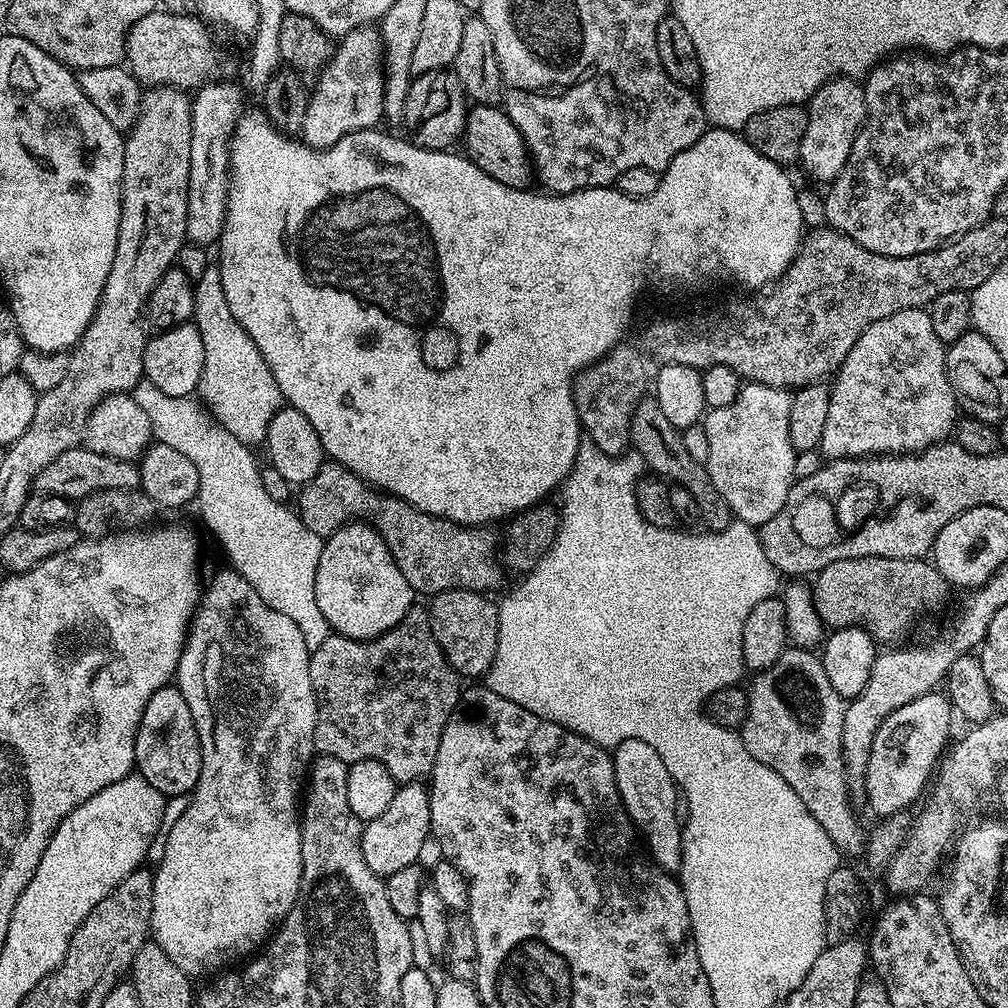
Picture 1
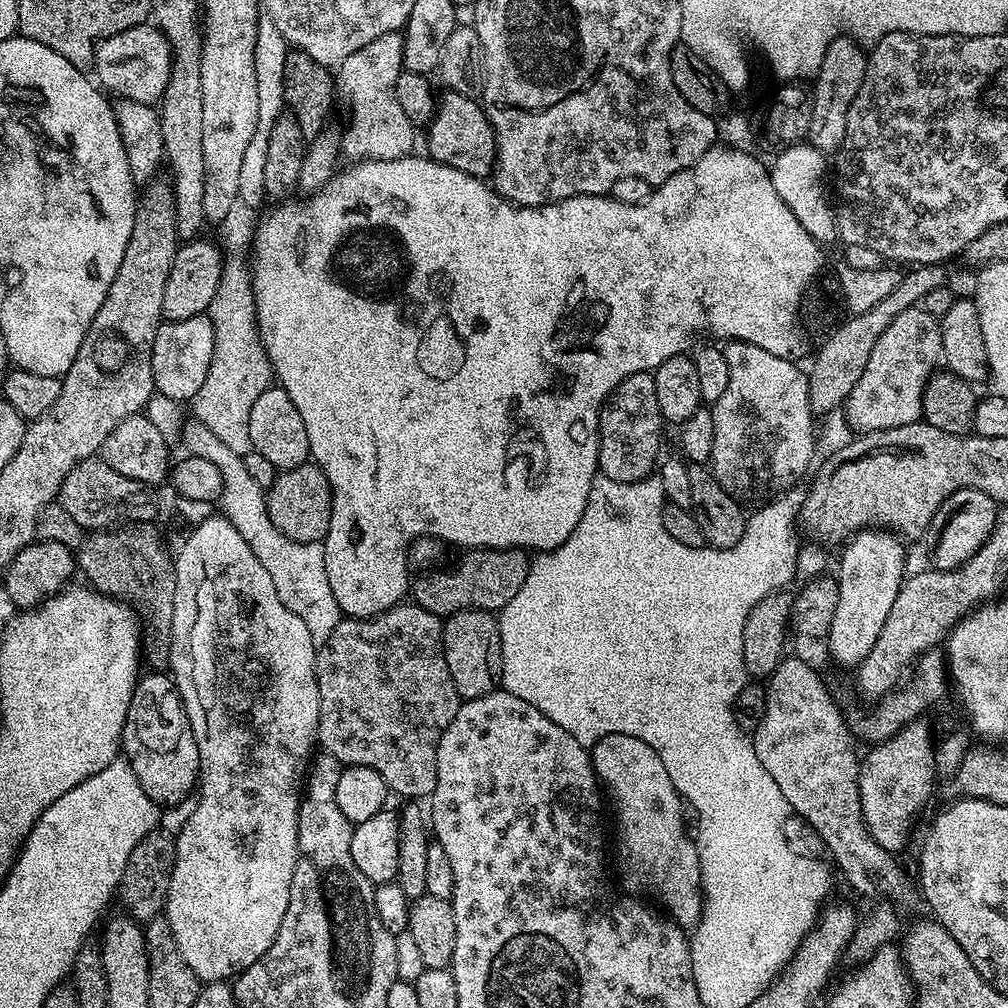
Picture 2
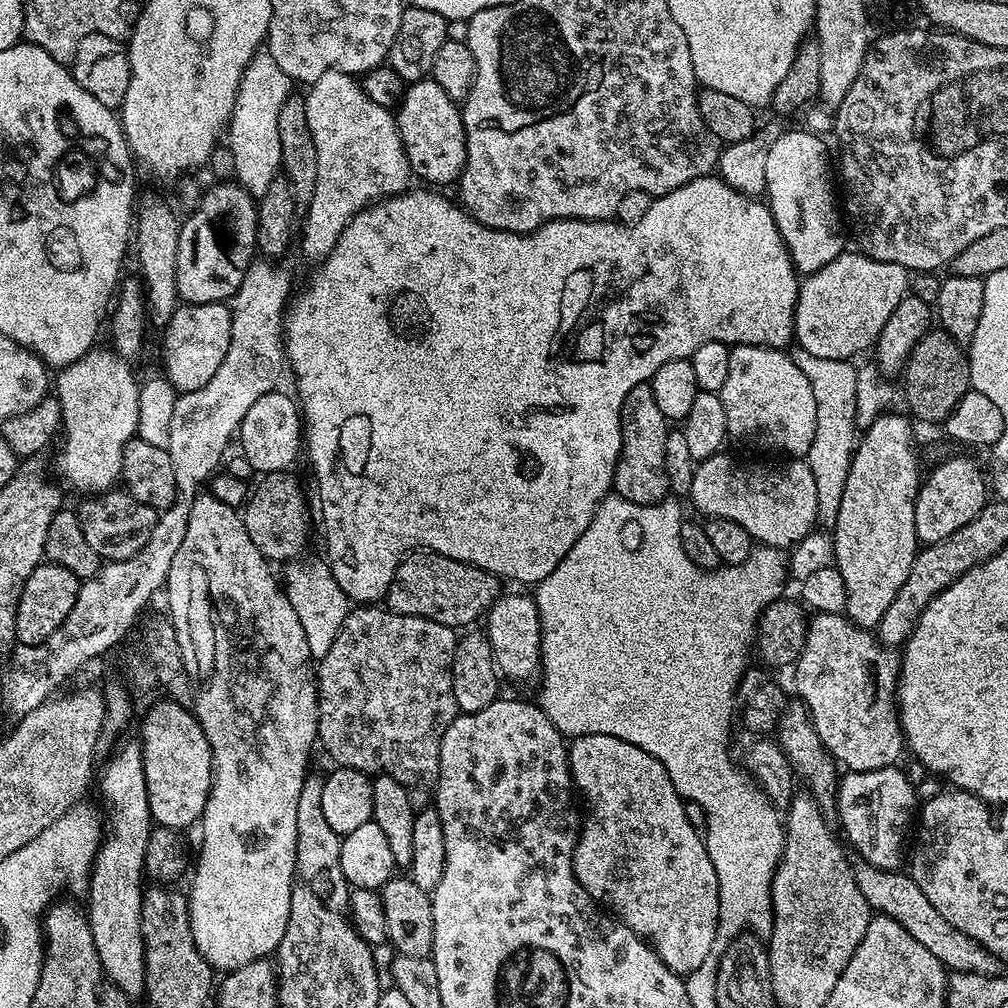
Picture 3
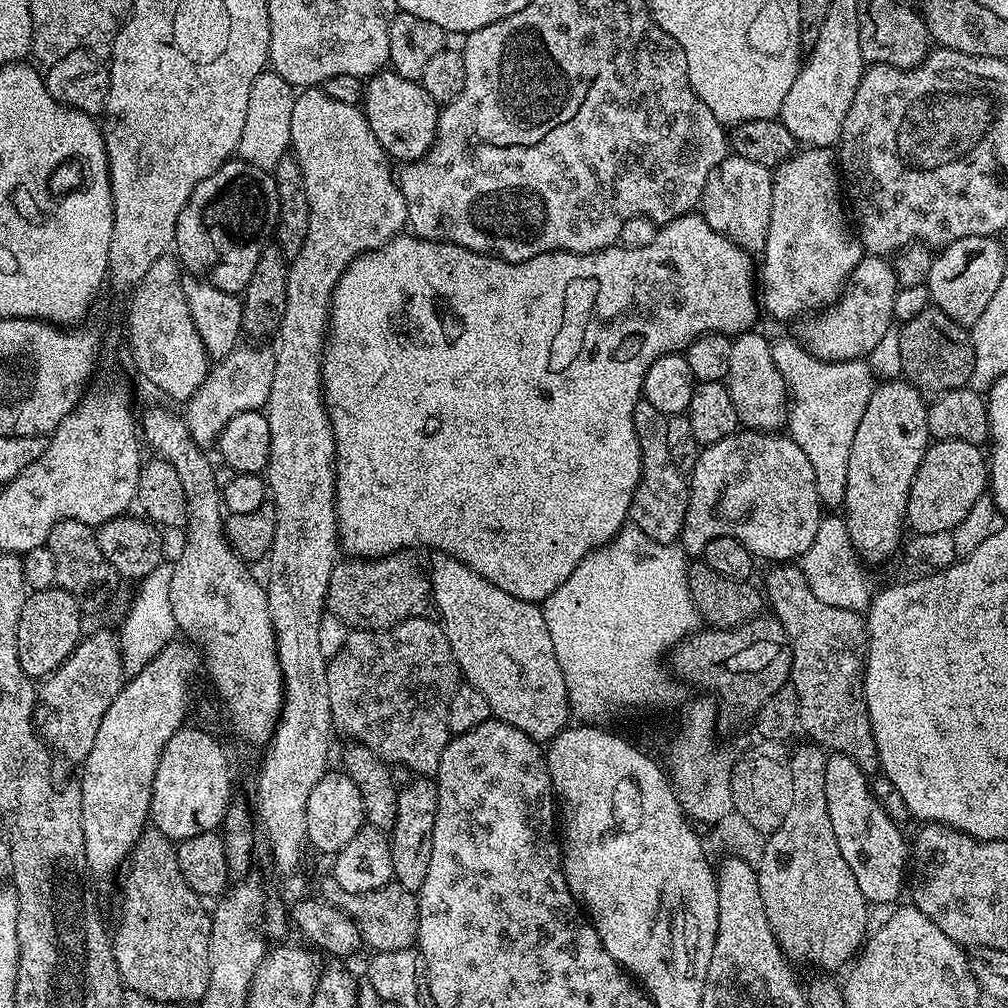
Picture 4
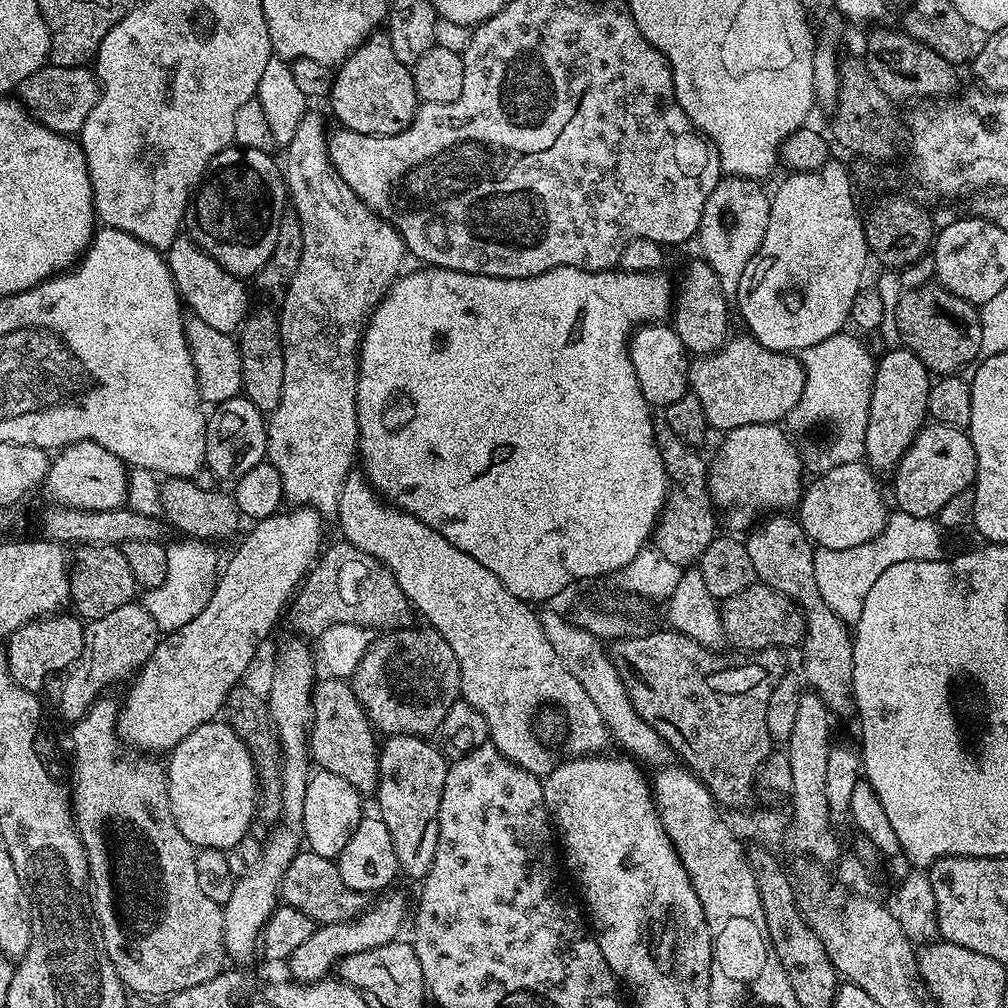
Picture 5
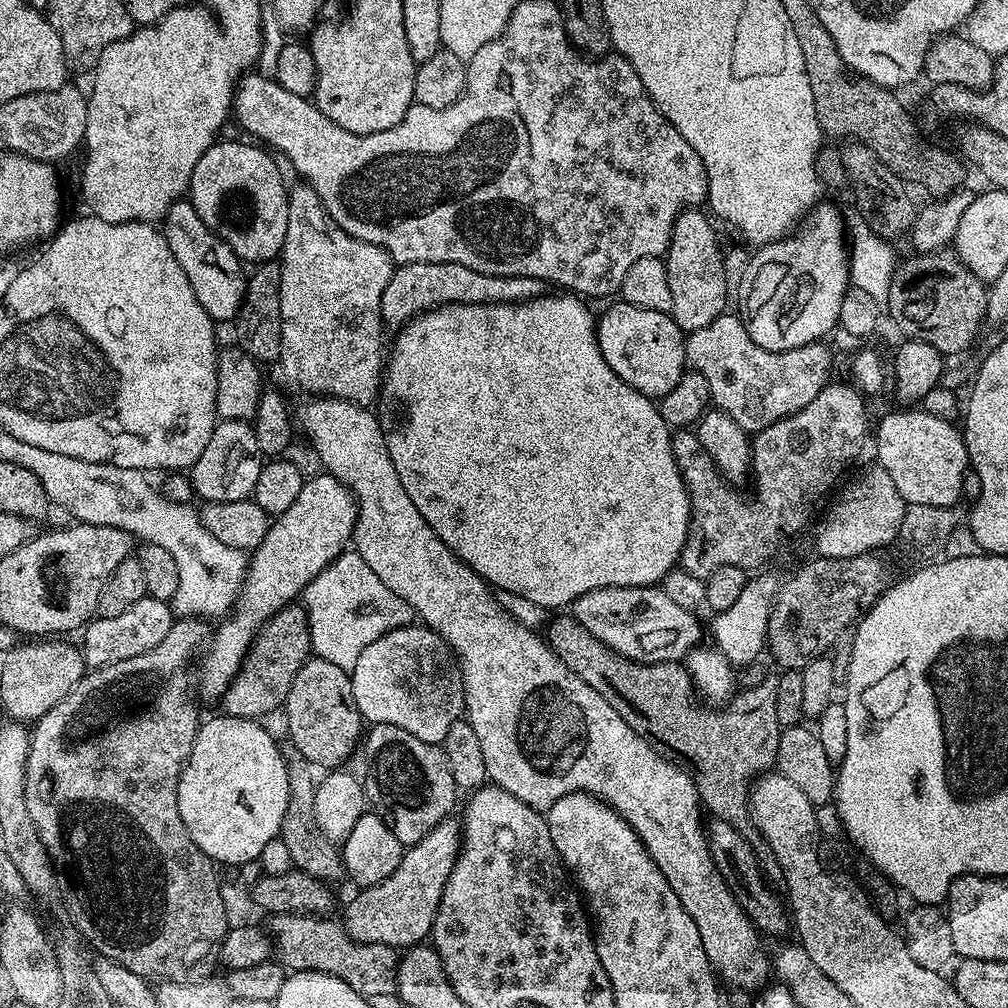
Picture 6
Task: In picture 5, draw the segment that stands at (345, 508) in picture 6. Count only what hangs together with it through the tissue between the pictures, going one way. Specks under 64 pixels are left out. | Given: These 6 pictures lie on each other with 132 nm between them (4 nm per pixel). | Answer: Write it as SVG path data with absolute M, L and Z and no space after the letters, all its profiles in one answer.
M300 506L288 511L292 512L281 510L275 516L257 520L249 527L252 529L248 533L243 533L244 541L237 546L228 565L225 568L223 565L216 588L202 614L190 618L186 626L167 633L143 668L135 673L132 689L116 713L116 732L120 735L121 744L140 754L168 754L178 746L178 742L182 742L182 738L186 738L186 734L221 715L230 690L237 687L247 674L256 656L256 647L271 634L280 616L282 620L282 613L289 607L298 585L316 563L325 543L325 521L317 513Z

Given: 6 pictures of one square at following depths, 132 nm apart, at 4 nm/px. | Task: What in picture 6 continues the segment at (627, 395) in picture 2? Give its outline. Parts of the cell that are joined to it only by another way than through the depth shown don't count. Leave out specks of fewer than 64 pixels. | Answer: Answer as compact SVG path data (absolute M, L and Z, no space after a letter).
M836 383L827 384L810 406L752 436L750 476L753 481L756 479L753 496L743 496L721 476L695 431L672 432L674 460L678 462L692 507L692 526L679 563L686 575L703 582L722 566L763 569L784 536L792 536L807 526L816 500L831 490L832 483L843 474L844 464L863 450L864 439L870 436L865 397L851 383Z

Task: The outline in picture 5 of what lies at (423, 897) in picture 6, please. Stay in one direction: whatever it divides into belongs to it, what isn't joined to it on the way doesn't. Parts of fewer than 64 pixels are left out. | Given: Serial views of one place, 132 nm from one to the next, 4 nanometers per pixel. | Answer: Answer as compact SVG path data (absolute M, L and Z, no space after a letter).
M396 891L381 895L377 899L381 899L377 904L375 901L371 907L353 919L343 920L337 924L325 924L313 930L310 938L306 938L306 942L302 942L302 946L298 946L298 950L294 950L294 954L288 956L287 975L293 981L312 984L315 980L325 979L331 973L328 971L331 968L333 971L346 954L362 954L362 950L374 950L374 946L386 946L390 941L397 939L401 935L400 927L403 926L404 919L407 916L409 919L410 900L408 904L407 898Z

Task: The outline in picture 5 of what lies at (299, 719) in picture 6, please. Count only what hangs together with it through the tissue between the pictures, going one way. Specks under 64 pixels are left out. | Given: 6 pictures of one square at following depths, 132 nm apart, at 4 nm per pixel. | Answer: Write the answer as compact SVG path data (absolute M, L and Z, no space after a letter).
M320 678L315 681L312 690L312 723L308 729L308 750L311 763L319 771L346 778L346 782L350 782L350 786L354 786L362 794L375 793L380 777L378 736L348 680Z

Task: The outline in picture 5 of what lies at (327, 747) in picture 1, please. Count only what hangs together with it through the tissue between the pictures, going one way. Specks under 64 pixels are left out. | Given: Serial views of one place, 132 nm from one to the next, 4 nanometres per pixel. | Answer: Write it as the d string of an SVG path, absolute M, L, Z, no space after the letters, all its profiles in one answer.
M409 626L399 630L389 631L369 643L366 654L350 677L352 690L358 702L363 706L364 712L368 715L373 729L377 733L389 736L421 736L431 737L439 733L442 726L442 718L450 710L450 706L461 699L460 694L460 667L454 650L450 650L450 642L438 634L430 626L415 628Z

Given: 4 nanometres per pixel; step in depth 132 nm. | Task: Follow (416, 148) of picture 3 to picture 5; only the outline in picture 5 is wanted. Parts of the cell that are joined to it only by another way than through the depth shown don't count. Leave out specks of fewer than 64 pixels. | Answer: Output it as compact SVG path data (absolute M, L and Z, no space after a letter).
M387 31L373 32L335 69L331 100L332 112L337 120L335 123L358 134L389 136L412 125L418 107L412 69L409 65L398 62Z

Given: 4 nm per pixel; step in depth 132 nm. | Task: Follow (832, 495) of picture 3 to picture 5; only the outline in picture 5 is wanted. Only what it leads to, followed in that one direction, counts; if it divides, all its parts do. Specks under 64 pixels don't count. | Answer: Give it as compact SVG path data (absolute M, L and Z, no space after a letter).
M839 332L801 351L806 385L798 405L786 418L787 425L789 423L796 430L818 424L832 426L830 442L816 460L821 471L859 461L864 456L870 398L876 380L876 360L856 337L846 333Z

